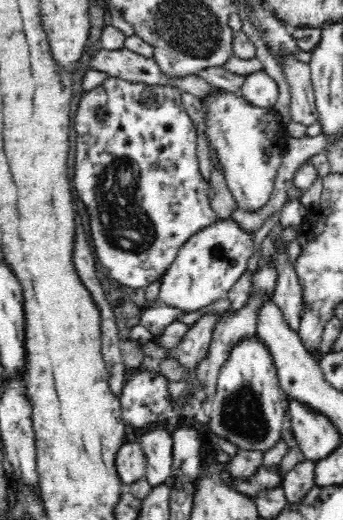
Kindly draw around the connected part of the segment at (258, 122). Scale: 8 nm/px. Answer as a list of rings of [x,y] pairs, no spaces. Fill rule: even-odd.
[[[221,89],[202,98],[210,160],[222,166],[229,191],[239,208],[254,216],[272,195],[274,180],[282,163],[286,130],[277,121],[274,107],[253,106],[240,93]]]

